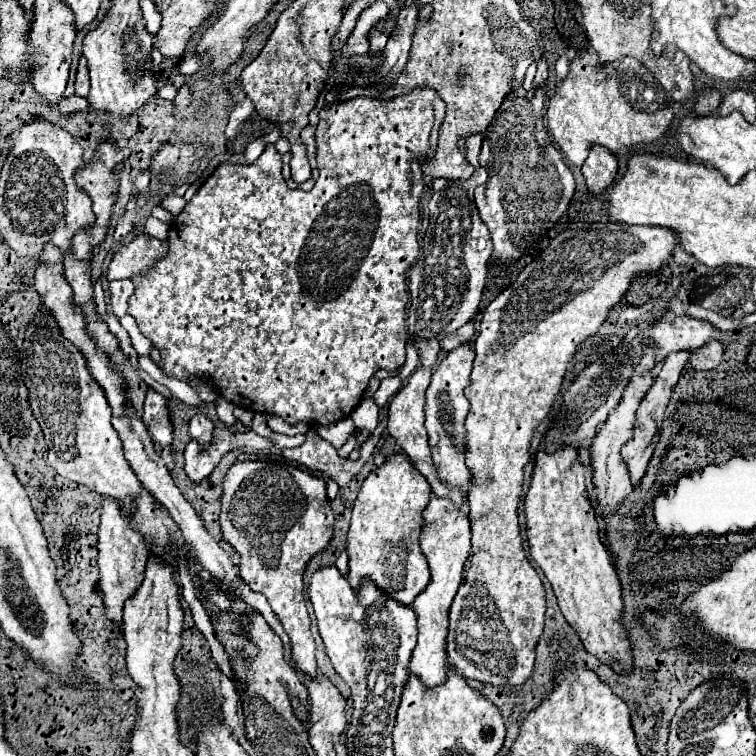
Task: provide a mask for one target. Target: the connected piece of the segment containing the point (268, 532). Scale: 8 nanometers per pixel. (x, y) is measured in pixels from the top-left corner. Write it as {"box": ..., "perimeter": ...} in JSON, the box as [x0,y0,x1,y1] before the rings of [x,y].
{"box":[220,460,334,676],"perimeter":[[[242,460],[228,468],[222,480],[222,496],[220,496],[222,512],[220,524],[224,538],[236,548],[240,558],[240,576],[254,590],[266,596],[274,614],[284,624],[286,634],[292,640],[292,654],[296,666],[314,676],[316,674],[316,658],[314,658],[314,638],[310,634],[310,616],[306,610],[304,598],[304,568],[308,560],[324,550],[333,536],[334,514],[330,510],[330,500],[326,496],[324,478],[310,474],[290,462],[266,462],[266,460]]]}

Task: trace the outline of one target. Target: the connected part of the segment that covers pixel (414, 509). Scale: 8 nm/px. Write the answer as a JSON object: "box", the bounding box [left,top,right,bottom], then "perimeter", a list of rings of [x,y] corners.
{"box":[346,452,430,604],"perimeter":[[[392,452],[386,462],[368,474],[364,480],[360,494],[352,508],[352,520],[348,530],[348,574],[346,580],[352,584],[352,588],[358,588],[362,578],[372,578],[382,590],[390,592],[398,602],[412,604],[414,598],[428,586],[430,582],[430,570],[428,560],[424,552],[420,552],[420,532],[424,526],[422,512],[430,500],[430,486],[426,486],[426,478],[412,466],[410,458],[404,452]]]}

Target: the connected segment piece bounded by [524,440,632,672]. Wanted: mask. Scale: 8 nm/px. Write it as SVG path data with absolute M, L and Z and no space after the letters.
M544 440L540 448L536 450L534 460L534 472L532 482L528 488L528 494L524 498L524 512L526 512L526 532L530 542L530 554L534 562L542 568L546 578L550 580L554 594L558 598L558 606L564 614L564 618L576 628L580 634L584 648L604 660L606 664L612 664L616 672L630 672L630 642L626 636L626 630L620 624L620 610L622 610L622 598L620 598L620 582L614 572L614 566L610 562L610 556L600 540L598 534L598 520L596 512L592 512L592 502L588 500L588 482L586 482L586 466L580 462L578 450L572 446L558 448L556 452L544 450Z

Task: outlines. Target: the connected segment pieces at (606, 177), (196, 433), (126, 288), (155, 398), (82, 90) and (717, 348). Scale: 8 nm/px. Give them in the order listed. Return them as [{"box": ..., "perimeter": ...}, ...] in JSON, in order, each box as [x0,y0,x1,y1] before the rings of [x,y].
[{"box":[582,146,618,194],"perimeter":[[[594,146],[586,162],[582,164],[582,174],[592,194],[606,192],[606,188],[614,182],[616,172],[618,172],[616,156],[610,154],[610,150],[604,146]]]},{"box":[190,414,212,446],"perimeter":[[[194,414],[190,418],[190,436],[196,438],[202,446],[206,446],[212,438],[212,420],[206,416],[206,414]]]},{"box":[108,280,134,318],"perimeter":[[[114,280],[108,284],[110,288],[110,304],[112,304],[112,312],[122,318],[126,316],[128,310],[128,298],[134,292],[134,286],[130,284],[130,280]]]},{"box":[142,388,172,446],"perimeter":[[[152,388],[146,394],[142,422],[148,428],[154,444],[160,444],[160,446],[172,444],[172,426],[170,426],[170,418],[168,418],[168,402],[162,394],[158,394]]]},{"box":[76,56,88,96],"perimeter":[[[80,56],[80,64],[78,64],[78,74],[76,74],[76,94],[78,96],[88,96],[88,60],[84,60],[84,56]]]},{"box":[690,340,724,370],"perimeter":[[[712,340],[710,344],[704,344],[696,352],[692,352],[690,364],[696,370],[712,370],[712,368],[716,368],[720,364],[722,356],[724,356],[724,344],[718,342],[718,340]]]}]

